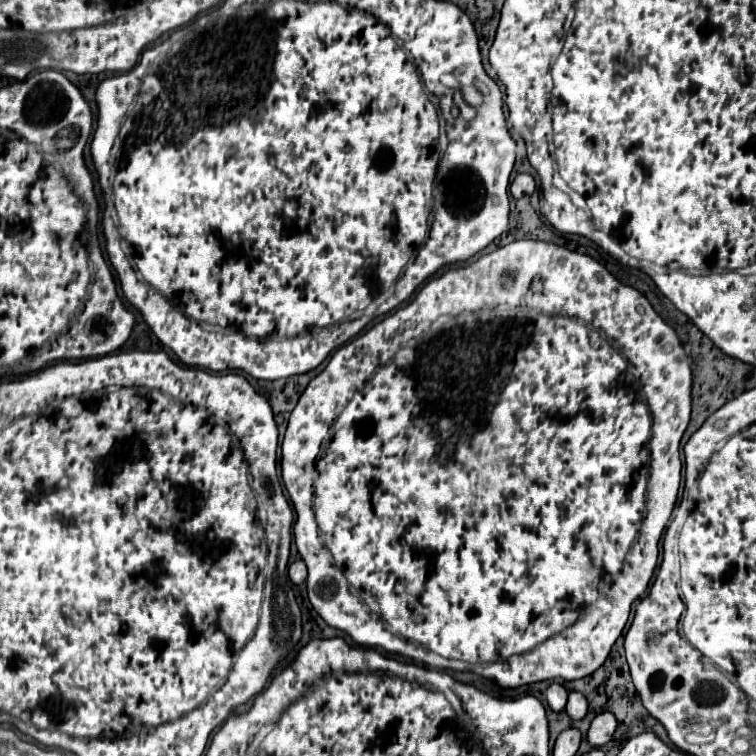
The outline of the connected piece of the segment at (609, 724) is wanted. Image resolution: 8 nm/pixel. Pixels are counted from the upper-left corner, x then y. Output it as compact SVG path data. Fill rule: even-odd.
M608 711L596 715L590 723L590 729L588 729L588 743L592 747L602 747L604 743L608 743L612 739L612 733L616 729L616 717Z

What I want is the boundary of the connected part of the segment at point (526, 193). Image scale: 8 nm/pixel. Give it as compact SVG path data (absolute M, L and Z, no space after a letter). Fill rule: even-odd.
M528 173L518 175L518 177L512 181L512 185L510 185L510 193L512 193L514 199L530 197L530 195L534 193L534 189L536 189L536 181L534 181L532 175L528 175Z

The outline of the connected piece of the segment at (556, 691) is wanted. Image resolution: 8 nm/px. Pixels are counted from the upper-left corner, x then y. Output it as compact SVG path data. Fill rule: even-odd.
M552 683L546 689L546 701L548 701L548 705L550 705L552 711L560 713L560 711L564 711L564 707L568 703L568 691L560 683Z

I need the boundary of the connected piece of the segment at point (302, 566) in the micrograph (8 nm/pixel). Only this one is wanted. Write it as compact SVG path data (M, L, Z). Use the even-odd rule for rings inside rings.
M294 561L290 567L288 567L288 575L290 575L290 581L300 585L306 581L306 575L308 575L308 569L306 569L306 563L304 561Z

